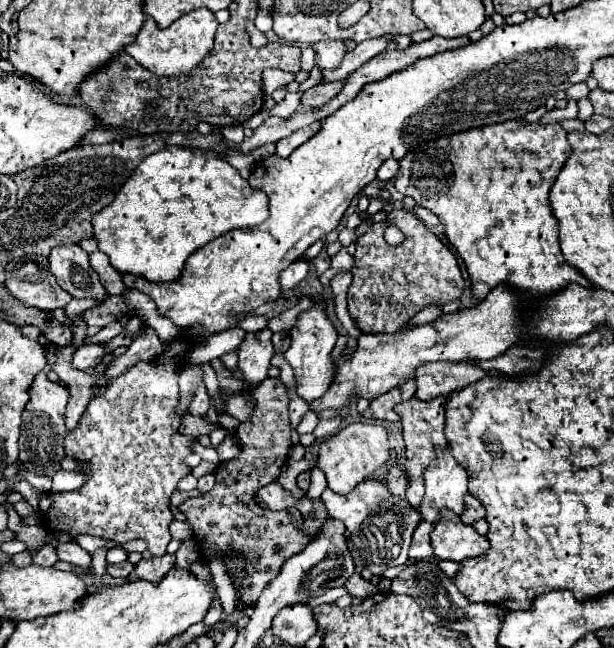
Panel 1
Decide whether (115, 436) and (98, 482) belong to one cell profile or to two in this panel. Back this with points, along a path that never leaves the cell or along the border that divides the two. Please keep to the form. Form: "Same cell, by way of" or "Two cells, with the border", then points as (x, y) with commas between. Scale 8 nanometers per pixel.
Same cell, by way of (108, 461)

